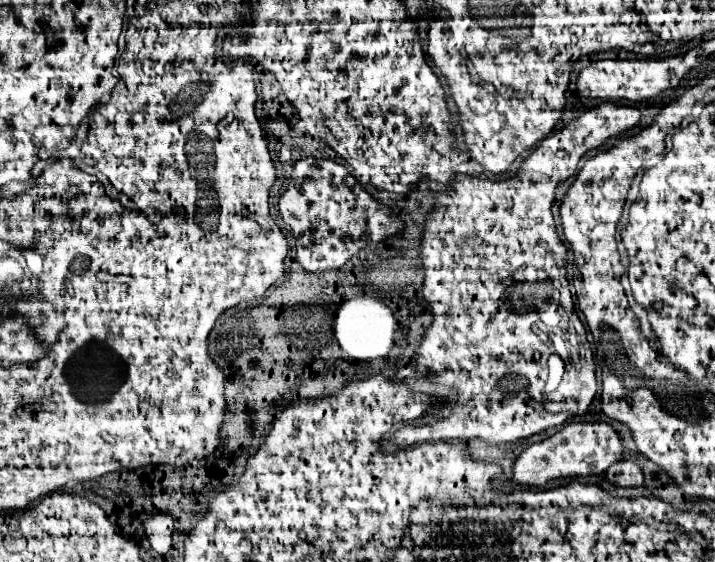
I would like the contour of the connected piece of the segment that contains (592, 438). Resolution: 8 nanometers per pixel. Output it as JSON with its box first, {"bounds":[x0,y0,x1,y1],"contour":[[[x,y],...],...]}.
{"bounds":[509,422,623,488],"contour":[[[571,422],[555,436],[529,446],[521,452],[513,462],[513,478],[509,482],[521,486],[543,488],[559,478],[585,478],[605,472],[611,464],[615,464],[623,454],[621,440],[617,432],[607,422]]]}

